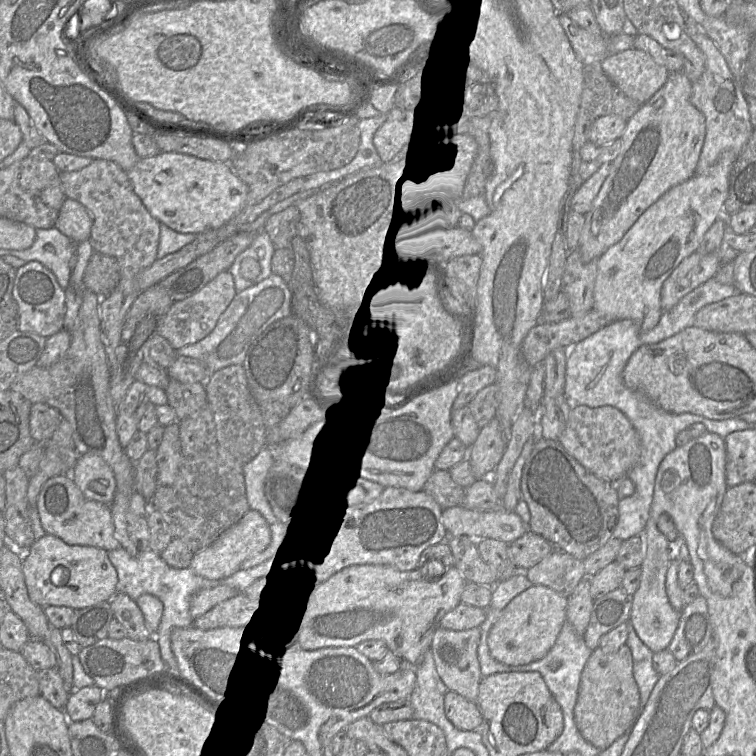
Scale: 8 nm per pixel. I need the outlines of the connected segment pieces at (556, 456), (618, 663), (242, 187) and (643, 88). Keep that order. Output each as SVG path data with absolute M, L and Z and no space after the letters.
M539 436L535 438L533 448L523 468L521 492L522 499L528 505L531 514L527 525L528 530L549 541L557 550L583 561L613 537L613 531L618 522L620 501L615 483L587 471L558 440L548 440Z
M626 643L615 652L595 648L582 670L574 720L582 737L599 751L630 730L640 714L640 694L632 670L632 654Z
M160 152L155 156L140 158L136 165L126 172L134 192L149 213L160 223L181 233L201 233L223 226L244 208L249 191L247 184L234 172L230 163L177 152Z
M634 48L608 55L601 69L622 93L640 105L646 103L670 75L650 55Z

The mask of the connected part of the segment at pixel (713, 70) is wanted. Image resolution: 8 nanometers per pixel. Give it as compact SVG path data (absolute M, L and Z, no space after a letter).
M687 18L686 30L705 57L704 72L692 83L690 99L693 106L705 117L706 135L695 172L704 174L724 151L734 151L738 155L751 137L754 126L750 121L746 94L715 43L696 23Z

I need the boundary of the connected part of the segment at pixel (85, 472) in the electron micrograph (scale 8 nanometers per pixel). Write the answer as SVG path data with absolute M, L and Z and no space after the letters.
M83 454L77 460L75 466L70 473L64 474L70 475L75 484L79 487L86 499L102 502L104 504L111 504L116 494L116 479L111 467L99 456L94 454Z

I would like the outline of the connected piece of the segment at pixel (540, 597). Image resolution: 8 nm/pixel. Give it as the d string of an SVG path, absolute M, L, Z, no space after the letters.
M531 586L501 610L487 638L491 657L509 666L526 665L543 658L566 622L566 611L567 598L547 586Z

